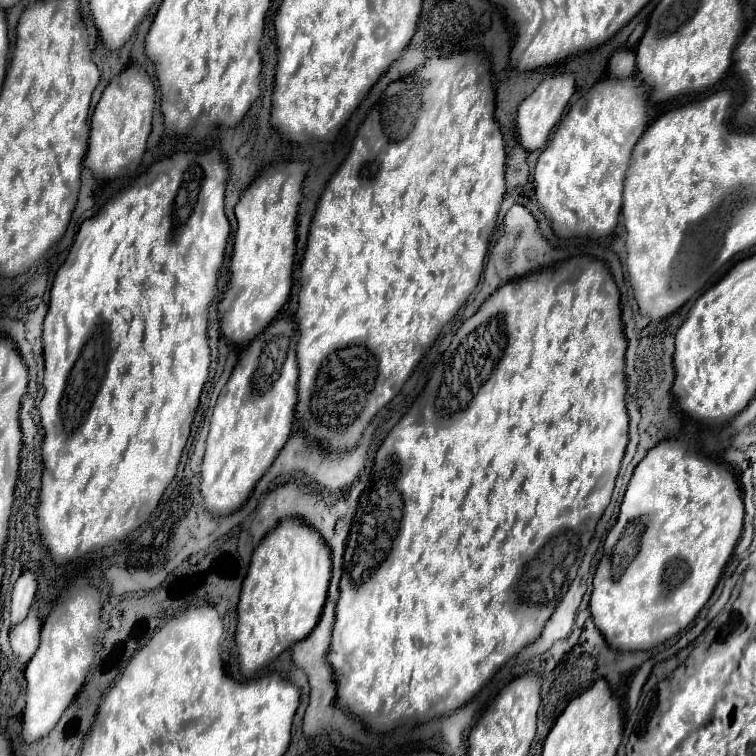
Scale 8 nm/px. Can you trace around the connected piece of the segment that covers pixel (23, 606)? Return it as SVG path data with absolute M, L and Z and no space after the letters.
M25 570L13 586L13 594L11 594L11 622L13 624L11 626L15 626L27 616L27 610L31 608L35 592L37 592L37 578L31 570Z

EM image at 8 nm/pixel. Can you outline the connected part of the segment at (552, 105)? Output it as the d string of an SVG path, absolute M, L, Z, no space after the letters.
M561 72L561 74L545 78L533 90L533 94L521 102L519 112L517 112L517 130L519 130L519 138L525 150L537 150L547 142L553 126L561 120L563 110L569 104L573 92L575 92L575 76L571 72Z

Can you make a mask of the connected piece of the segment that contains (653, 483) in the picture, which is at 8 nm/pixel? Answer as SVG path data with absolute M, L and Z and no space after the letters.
M687 438L661 440L637 464L617 524L605 540L605 554L597 566L591 594L593 622L617 650L649 650L683 630L711 598L721 572L731 558L743 528L743 496L735 476L709 460Z

